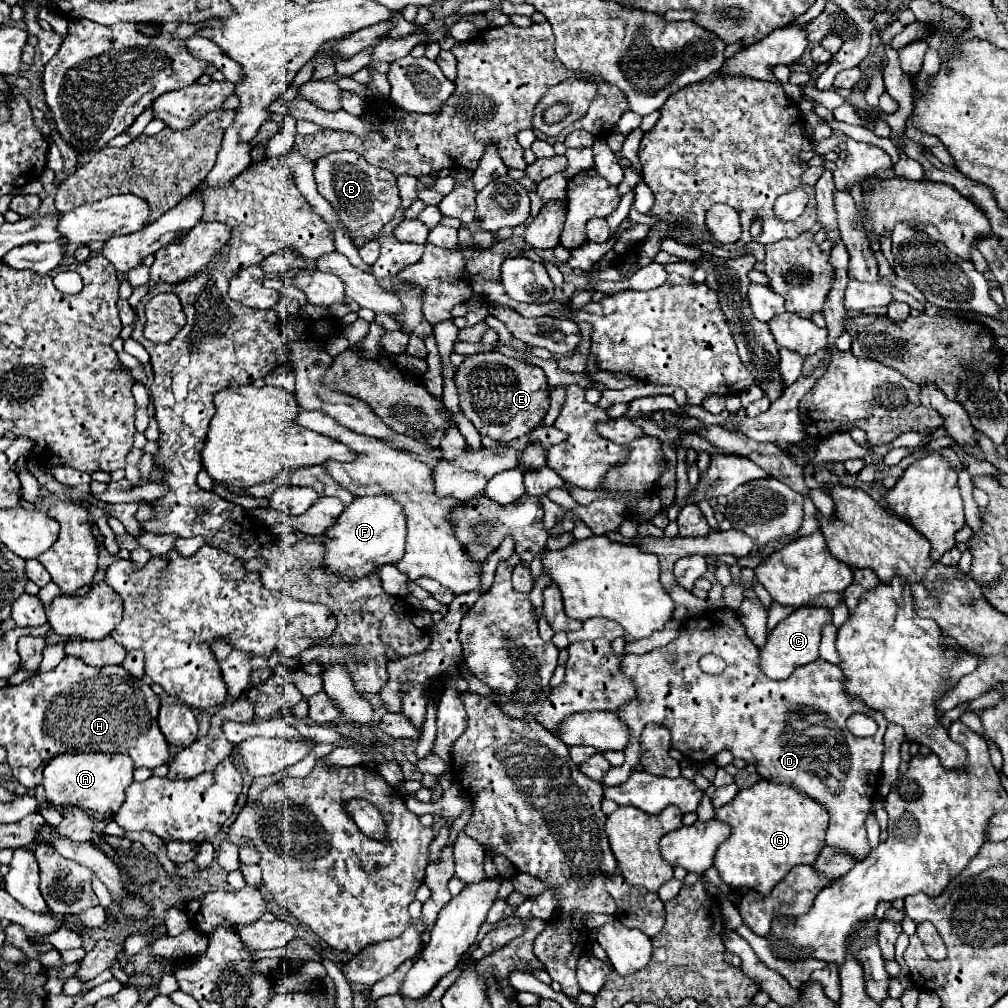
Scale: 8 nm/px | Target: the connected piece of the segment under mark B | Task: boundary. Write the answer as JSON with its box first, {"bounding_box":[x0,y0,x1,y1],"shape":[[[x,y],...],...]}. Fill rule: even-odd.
{"bounding_box":[315,151,401,247],"shape":[[[355,151],[329,153],[317,159],[315,181],[319,193],[337,209],[341,221],[351,231],[351,237],[357,247],[373,239],[381,231],[381,227],[393,219],[401,203],[395,175],[387,169],[367,165],[367,161]]]}

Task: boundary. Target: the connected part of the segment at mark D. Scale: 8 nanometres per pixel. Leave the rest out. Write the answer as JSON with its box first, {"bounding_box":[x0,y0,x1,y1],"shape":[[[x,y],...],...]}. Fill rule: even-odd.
{"bounding_box":[603,607,887,861],"shape":[[[725,607],[725,609],[705,611],[705,613],[697,615],[697,617],[687,619],[687,621],[683,623],[683,627],[681,627],[679,637],[677,637],[675,641],[671,641],[667,647],[653,649],[653,651],[643,653],[643,655],[633,655],[633,653],[625,655],[625,657],[623,657],[623,671],[625,671],[625,675],[637,685],[637,697],[631,699],[627,705],[623,705],[623,707],[617,711],[619,717],[621,717],[621,719],[629,725],[629,729],[631,729],[631,741],[629,741],[629,745],[625,747],[625,763],[623,763],[621,767],[611,767],[611,769],[607,771],[607,775],[603,777],[603,785],[615,787],[615,785],[625,783],[625,781],[629,779],[633,767],[641,761],[641,731],[645,729],[647,723],[659,723],[659,725],[663,725],[663,727],[669,729],[669,733],[671,733],[671,747],[679,749],[685,757],[689,757],[689,759],[695,761],[695,763],[711,761],[719,751],[729,749],[729,751],[733,753],[733,757],[739,757],[739,759],[743,759],[743,761],[747,761],[747,763],[753,763],[753,765],[757,767],[757,773],[759,773],[763,779],[767,779],[767,781],[771,781],[771,783],[777,783],[777,785],[787,785],[787,787],[797,789],[797,791],[809,795],[811,799],[819,801],[819,803],[829,811],[829,817],[831,817],[831,823],[829,823],[829,827],[827,827],[827,837],[825,837],[827,845],[839,847],[841,851],[849,853],[849,855],[855,857],[857,861],[861,861],[861,859],[867,857],[869,847],[867,847],[865,819],[867,819],[867,815],[869,815],[869,811],[871,811],[873,799],[877,797],[879,771],[881,771],[881,763],[883,763],[883,735],[885,735],[885,729],[887,729],[887,719],[885,719],[885,715],[883,715],[881,711],[869,709],[861,699],[857,699],[857,695],[847,695],[847,691],[843,691],[845,677],[843,677],[843,671],[841,671],[837,665],[831,665],[831,663],[827,663],[827,661],[823,661],[823,659],[817,659],[817,661],[813,661],[813,663],[809,663],[809,665],[799,667],[789,679],[783,679],[783,681],[773,681],[773,679],[769,679],[769,677],[761,671],[761,667],[759,667],[759,649],[757,649],[757,647],[753,645],[753,641],[747,637],[747,633],[745,633],[745,629],[743,629],[743,625],[741,625],[737,613],[735,613],[733,609],[727,609],[727,607]],[[705,653],[715,653],[715,655],[725,657],[725,663],[727,663],[725,671],[719,673],[719,675],[703,673],[701,667],[699,667],[699,659],[701,659],[701,655],[705,655]],[[851,713],[869,713],[869,715],[879,723],[877,733],[875,733],[873,737],[855,737],[855,735],[851,735],[851,733],[847,731],[847,727],[845,727],[845,721],[847,721],[847,717],[849,717]]]}

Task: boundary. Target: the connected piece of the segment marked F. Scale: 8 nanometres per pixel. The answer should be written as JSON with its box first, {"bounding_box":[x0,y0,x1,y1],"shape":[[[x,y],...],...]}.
{"bounding_box":[325,495,407,577],"shape":[[[371,495],[371,497],[357,497],[335,521],[335,527],[327,529],[325,533],[325,567],[339,575],[363,577],[375,571],[379,565],[397,563],[405,551],[405,537],[407,537],[407,517],[403,515],[403,505],[395,503],[391,495]]]}

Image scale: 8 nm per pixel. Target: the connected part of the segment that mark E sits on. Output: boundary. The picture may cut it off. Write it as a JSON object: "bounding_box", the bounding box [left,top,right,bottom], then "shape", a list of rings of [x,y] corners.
{"bounding_box":[453,353,549,441],"shape":[[[501,353],[469,355],[453,377],[459,391],[459,407],[485,437],[513,441],[537,429],[549,409],[549,385],[541,367],[509,359]]]}

